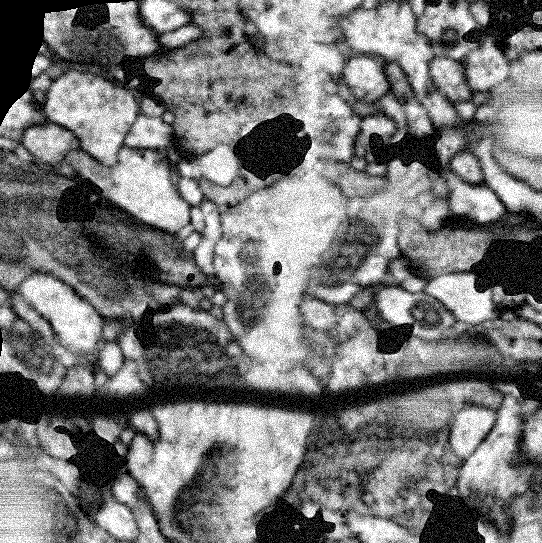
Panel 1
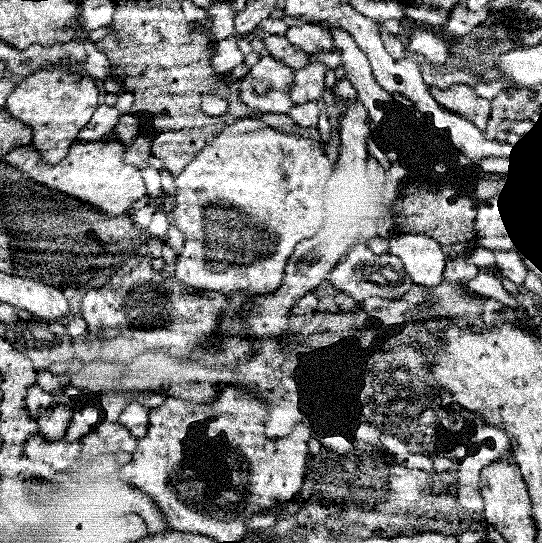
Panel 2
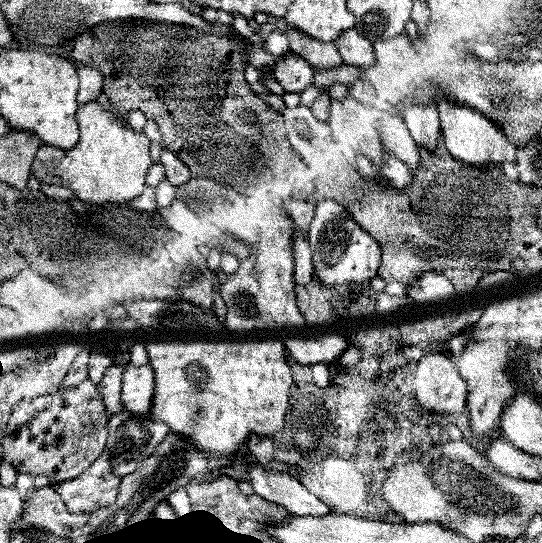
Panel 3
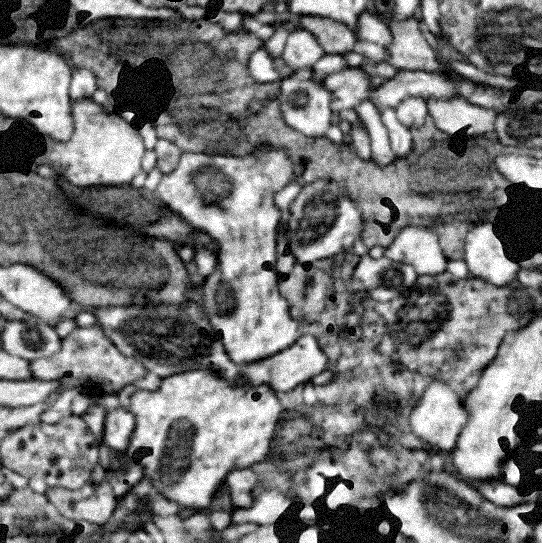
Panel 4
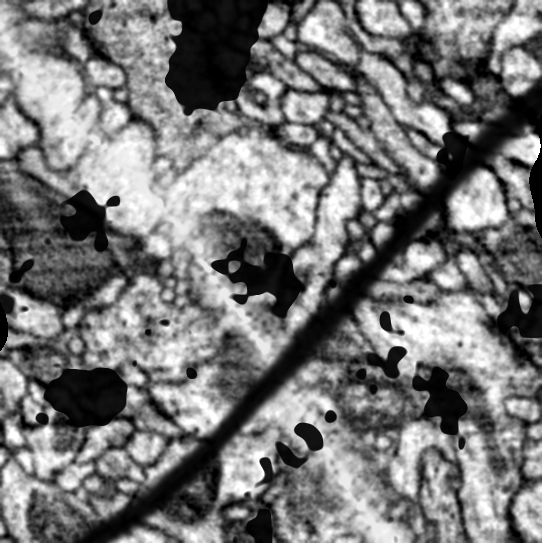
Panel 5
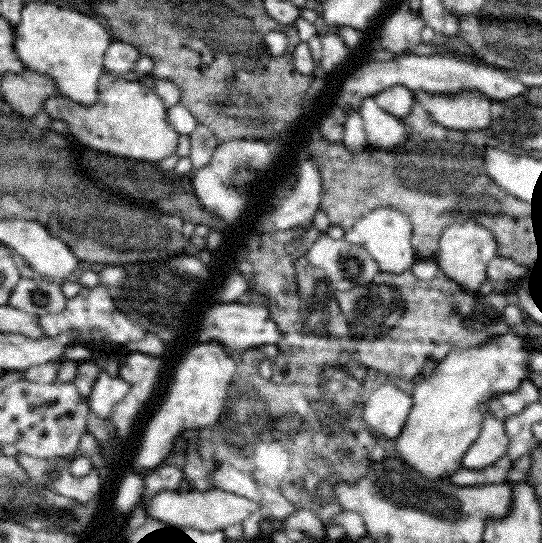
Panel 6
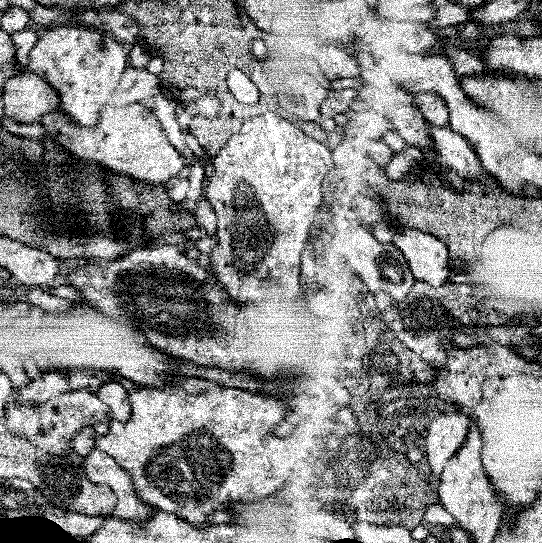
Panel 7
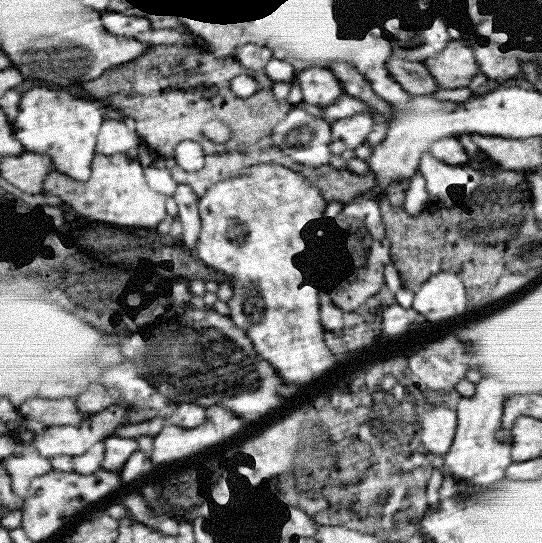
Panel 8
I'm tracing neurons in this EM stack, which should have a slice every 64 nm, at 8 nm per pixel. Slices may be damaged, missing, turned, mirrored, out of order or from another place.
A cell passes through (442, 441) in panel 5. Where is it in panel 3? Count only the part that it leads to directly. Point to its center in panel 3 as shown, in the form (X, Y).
(438, 382)

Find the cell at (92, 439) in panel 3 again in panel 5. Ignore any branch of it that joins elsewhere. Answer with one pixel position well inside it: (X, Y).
(115, 463)

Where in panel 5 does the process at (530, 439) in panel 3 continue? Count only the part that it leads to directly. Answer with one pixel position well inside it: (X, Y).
(527, 409)

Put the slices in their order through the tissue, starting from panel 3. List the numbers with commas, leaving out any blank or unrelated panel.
3, 4, 6, 8, 1, 7, 2, 5

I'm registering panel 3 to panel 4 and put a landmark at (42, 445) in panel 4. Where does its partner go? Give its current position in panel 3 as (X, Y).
(47, 428)

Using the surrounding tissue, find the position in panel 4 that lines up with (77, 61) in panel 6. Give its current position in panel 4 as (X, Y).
(47, 101)

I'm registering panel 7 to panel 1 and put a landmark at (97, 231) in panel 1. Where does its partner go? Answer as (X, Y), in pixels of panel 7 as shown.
(72, 192)

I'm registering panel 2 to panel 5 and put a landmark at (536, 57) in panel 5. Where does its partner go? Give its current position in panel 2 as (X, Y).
(506, 24)

